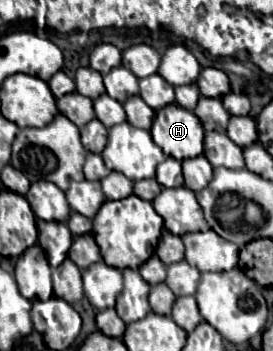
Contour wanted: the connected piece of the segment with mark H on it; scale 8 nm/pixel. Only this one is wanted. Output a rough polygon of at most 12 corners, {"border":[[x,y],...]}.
{"border":[[178,104],[156,110],[154,142],[176,160],[204,152],[198,116]]}

